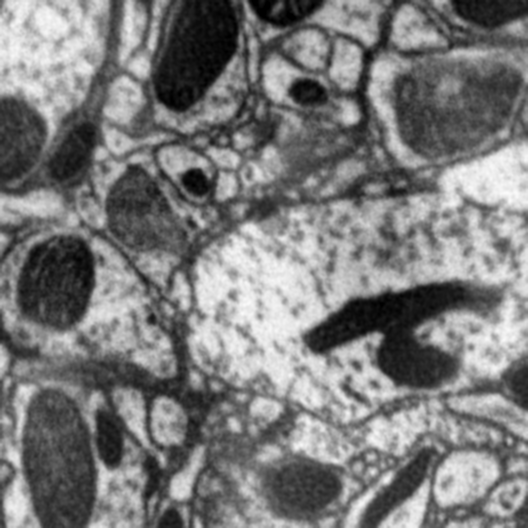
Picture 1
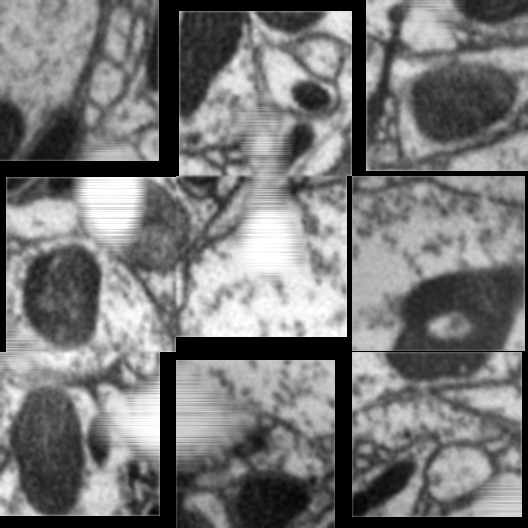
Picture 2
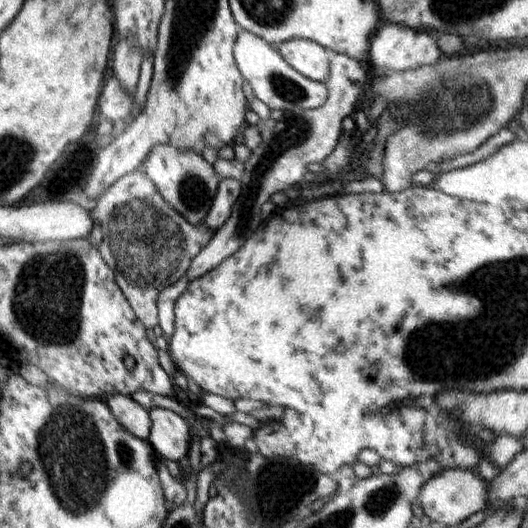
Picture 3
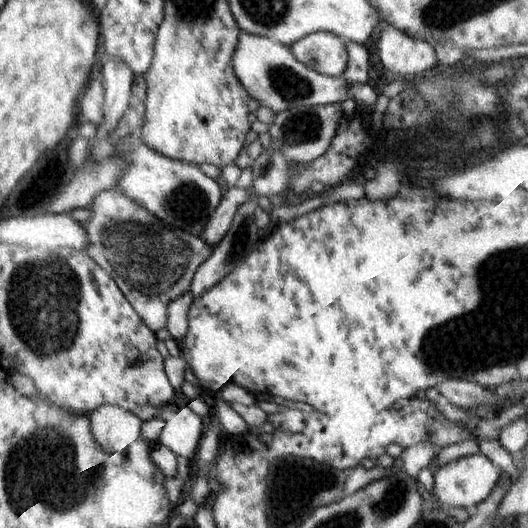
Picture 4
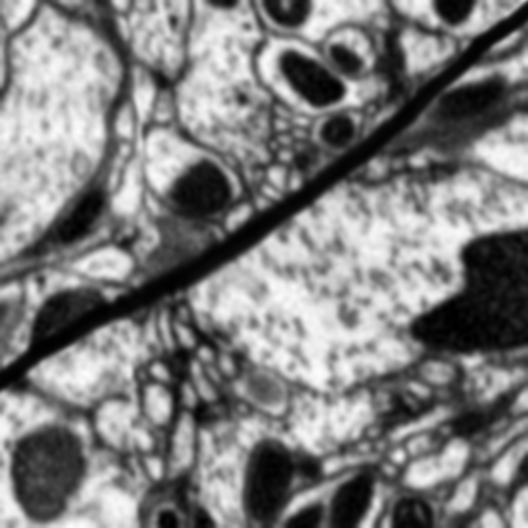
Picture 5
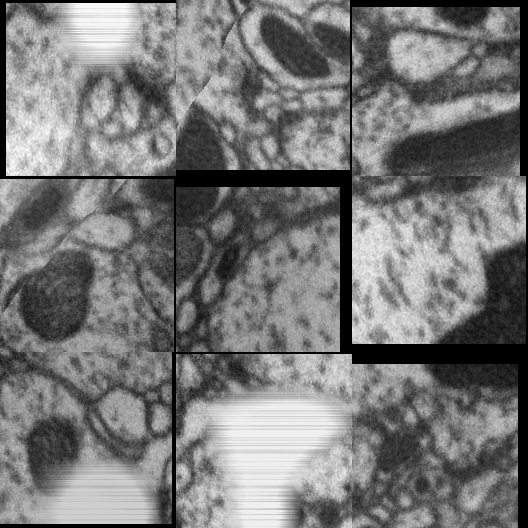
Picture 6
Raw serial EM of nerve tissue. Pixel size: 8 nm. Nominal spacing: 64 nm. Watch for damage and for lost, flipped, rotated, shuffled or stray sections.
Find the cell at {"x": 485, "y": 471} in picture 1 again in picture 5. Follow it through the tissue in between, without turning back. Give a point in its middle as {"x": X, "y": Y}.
{"x": 428, "y": 473}

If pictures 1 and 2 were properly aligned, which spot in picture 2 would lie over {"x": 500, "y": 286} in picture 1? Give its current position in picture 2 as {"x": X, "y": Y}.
{"x": 499, "y": 278}

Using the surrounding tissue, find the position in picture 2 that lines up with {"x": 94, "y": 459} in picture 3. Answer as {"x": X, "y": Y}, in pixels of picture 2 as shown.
{"x": 67, "y": 453}

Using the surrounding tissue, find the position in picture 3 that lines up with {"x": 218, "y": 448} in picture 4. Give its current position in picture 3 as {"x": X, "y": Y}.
{"x": 204, "y": 452}

